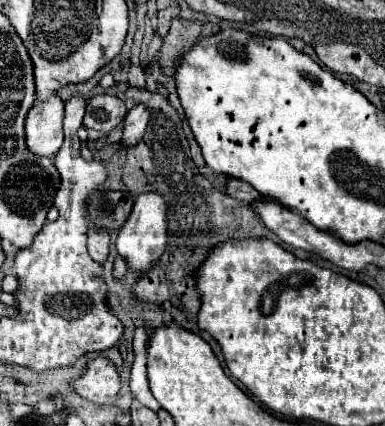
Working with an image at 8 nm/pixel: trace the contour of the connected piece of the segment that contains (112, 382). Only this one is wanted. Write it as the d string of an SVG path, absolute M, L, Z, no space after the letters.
M98 356L88 364L88 372L72 382L72 388L90 402L114 404L120 390L120 378L112 362Z

